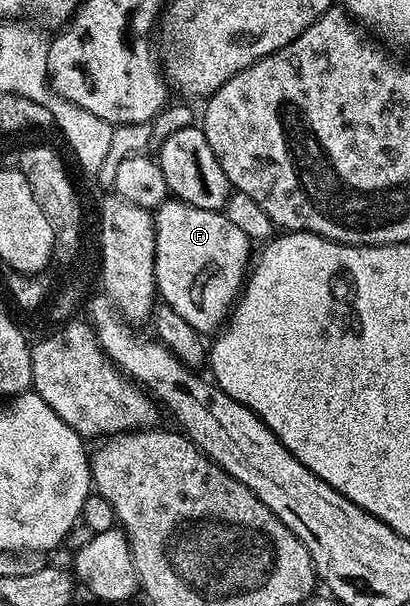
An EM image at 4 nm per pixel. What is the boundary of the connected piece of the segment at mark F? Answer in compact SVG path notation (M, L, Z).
M168 200L154 211L155 220L155 288L167 303L200 335L211 336L226 323L245 283L253 262L253 243L218 210L190 206L187 202Z

